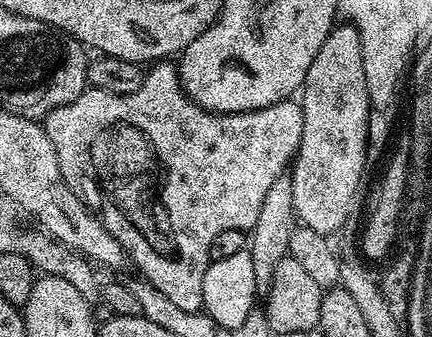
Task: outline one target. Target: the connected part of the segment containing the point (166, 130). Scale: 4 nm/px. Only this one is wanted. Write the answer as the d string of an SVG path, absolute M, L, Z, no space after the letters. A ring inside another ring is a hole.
M159 60L145 71L140 88L136 88L136 92L113 94L112 92L88 88L80 96L76 96L76 100L72 100L72 104L64 104L47 114L44 125L48 140L52 140L52 148L56 148L56 160L60 164L60 172L64 176L64 180L76 191L78 197L94 211L102 222L102 226L108 228L108 232L112 232L112 236L116 236L116 240L121 241L122 247L126 249L127 259L132 263L132 266L134 262L135 268L142 273L139 275L160 292L164 292L164 296L168 296L168 300L175 302L179 308L185 308L188 312L199 312L202 310L202 301L204 300L204 272L210 267L212 261L210 256L212 240L216 240L216 236L220 236L220 232L225 230L244 230L247 232L253 230L256 216L260 216L260 208L264 208L264 196L267 195L268 188L272 188L272 184L276 184L276 180L287 173L294 155L298 153L300 136L304 132L304 116L301 105L294 100L277 102L268 108L260 108L252 112L236 112L235 114L217 114L211 110L206 110L203 106L197 106L184 92L182 81L178 78L177 65L170 60ZM116 118L124 118L124 120L138 124L138 130L140 130L138 134L142 138L140 146L144 146L144 150L142 148L138 150L138 156L142 158L142 162L146 162L146 168L144 168L146 182L142 184L144 194L114 194L114 152L112 152L110 132L116 130L116 126L118 126L118 124L114 124Z

